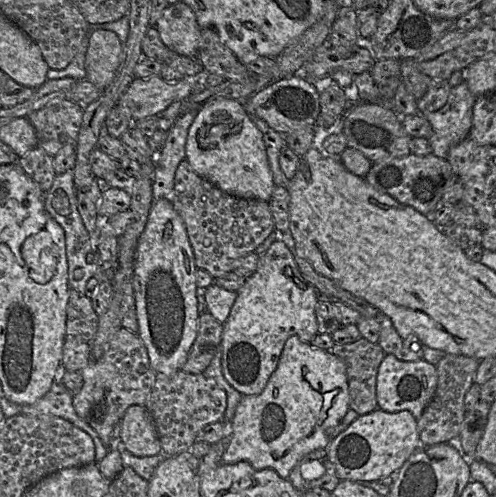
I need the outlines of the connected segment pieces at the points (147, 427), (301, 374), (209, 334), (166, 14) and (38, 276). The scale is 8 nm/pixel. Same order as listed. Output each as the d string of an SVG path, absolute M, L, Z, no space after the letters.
M131 405L126 409L120 421L120 439L137 457L162 452L156 426L145 405Z
M297 335L290 336L283 347L278 365L264 390L257 395L242 396L229 424L229 439L222 455L224 464L249 462L256 470L274 469L283 479L288 479L298 461L308 453L327 448L332 431L349 410L349 388L344 362L331 350L312 346Z
M208 311L201 314L197 337L181 370L190 374L203 373L221 344L222 334L222 323L217 321Z
M186 3L168 5L154 27L171 51L180 56L197 56L201 28L194 11Z
M42 229L25 239L21 245L21 256L28 268L29 277L36 283L45 284L55 274L57 246L46 230Z

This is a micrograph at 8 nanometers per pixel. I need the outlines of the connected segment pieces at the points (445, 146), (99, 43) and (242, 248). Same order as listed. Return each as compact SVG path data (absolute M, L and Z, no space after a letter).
M463 80L459 85L451 87L447 103L441 109L420 113L433 129L428 139L432 154L447 159L450 149L469 137L475 101L476 97Z
M105 29L93 31L85 57L86 79L105 90L113 81L123 59L123 45L116 33Z
M187 159L176 169L173 206L184 221L195 264L214 279L232 272L234 262L254 252L275 230L269 202L231 196L199 176Z

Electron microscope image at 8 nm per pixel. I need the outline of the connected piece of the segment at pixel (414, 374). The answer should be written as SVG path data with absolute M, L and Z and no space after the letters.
M386 354L377 373L376 399L378 408L386 412L407 410L418 419L433 397L437 382L436 366L424 359L401 361L393 354Z

